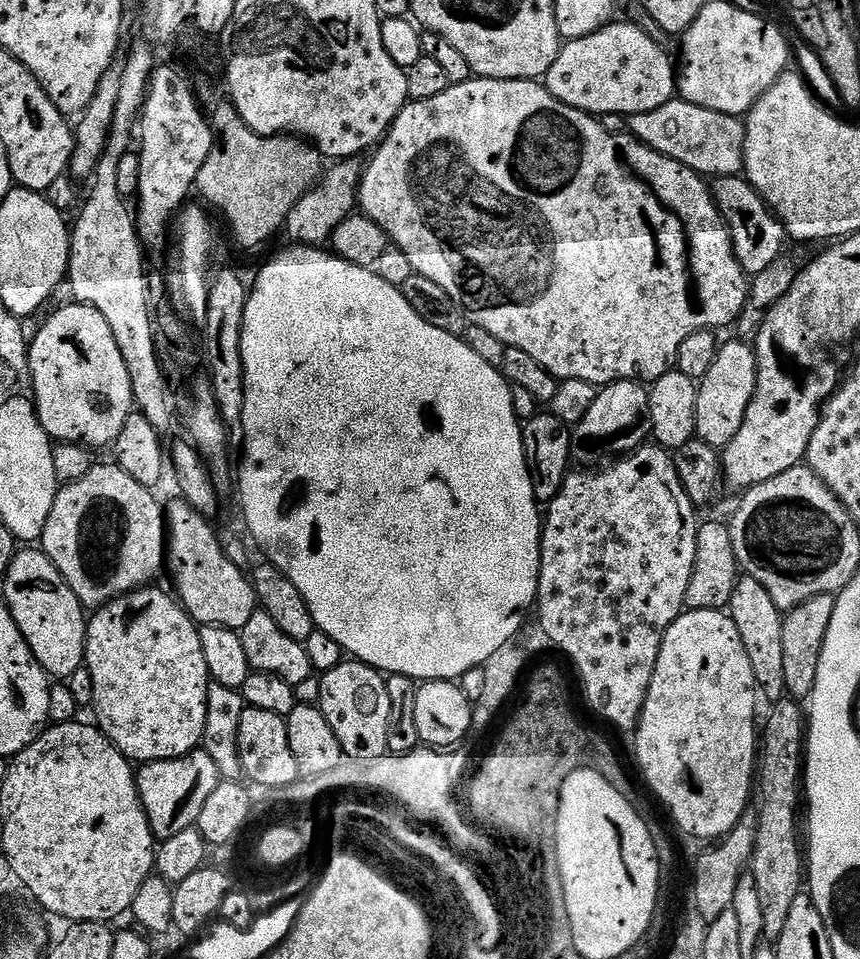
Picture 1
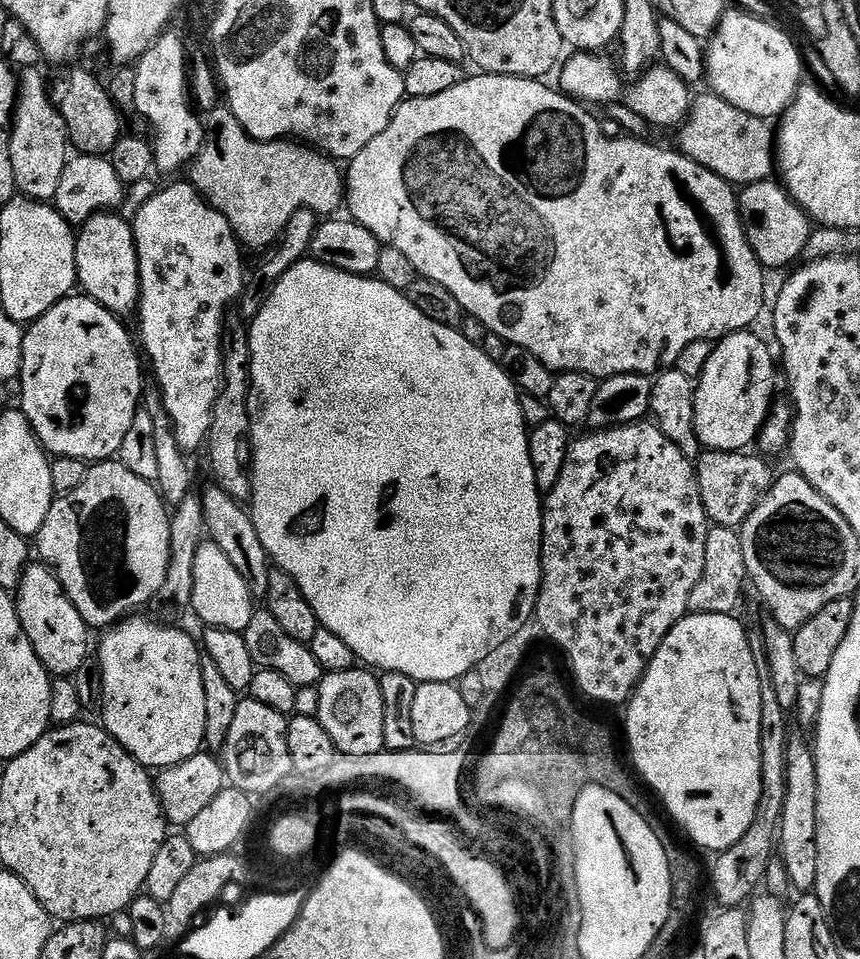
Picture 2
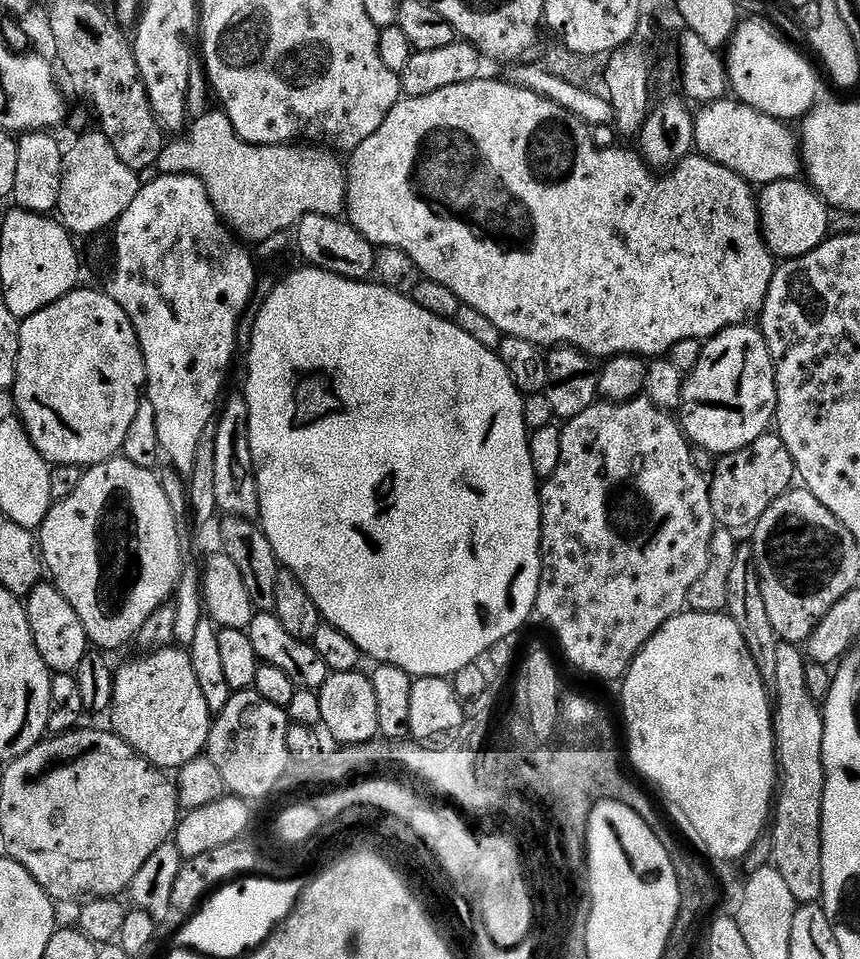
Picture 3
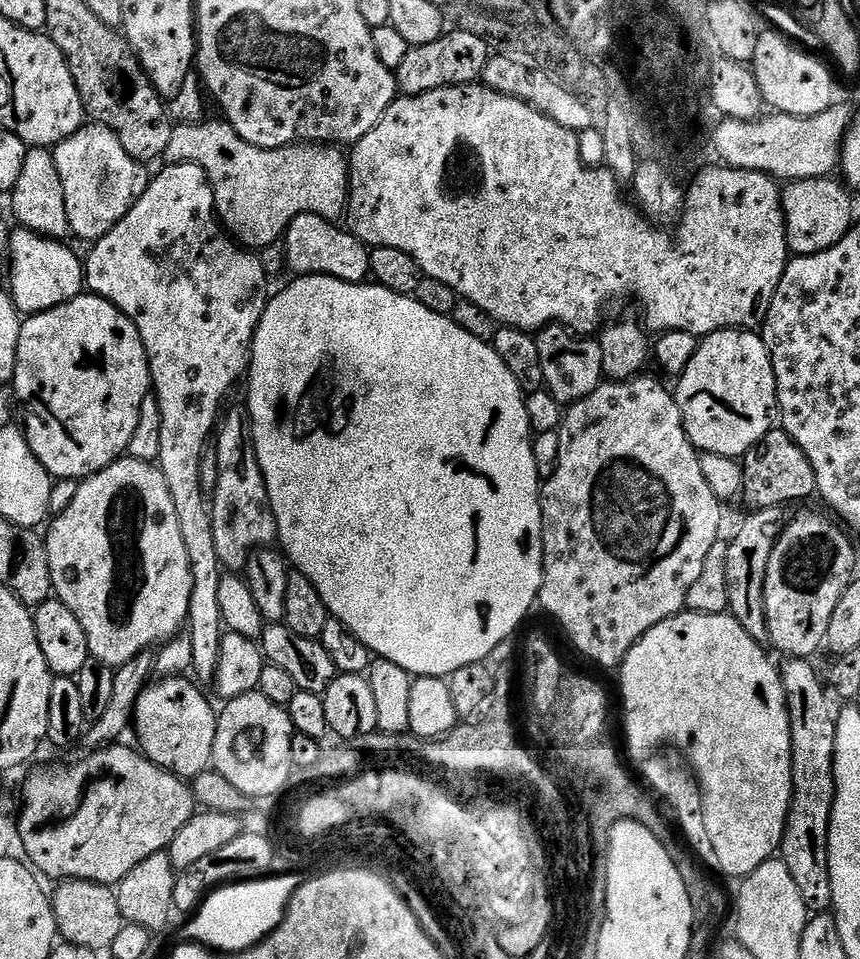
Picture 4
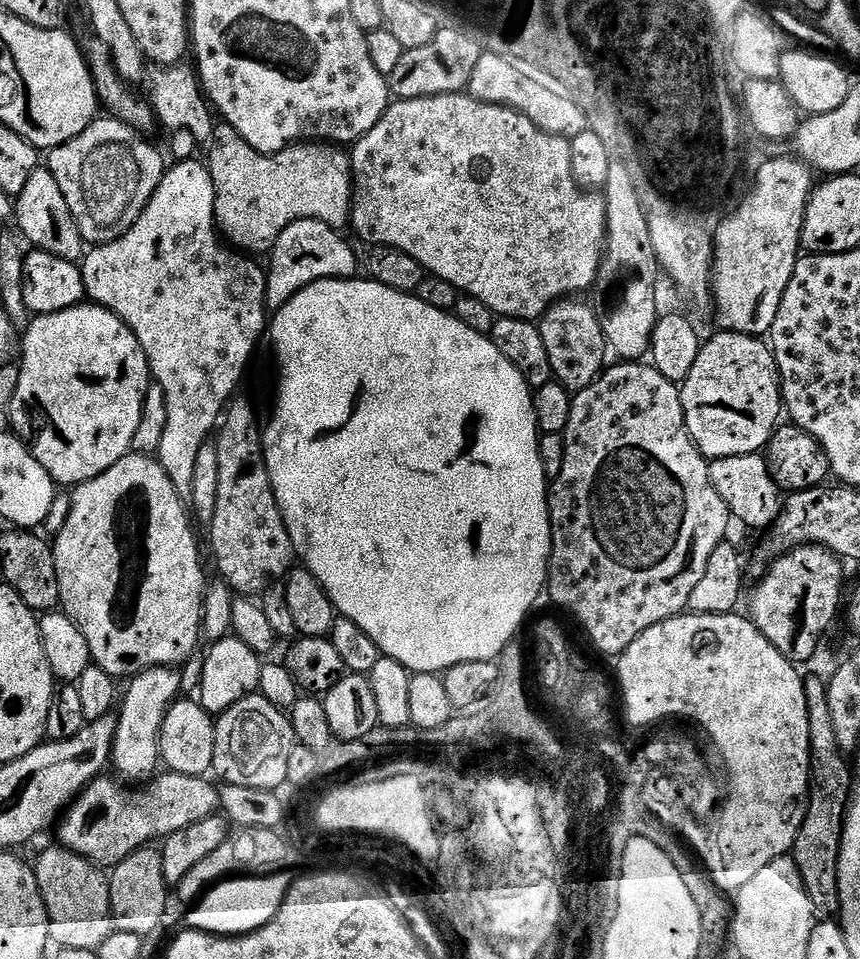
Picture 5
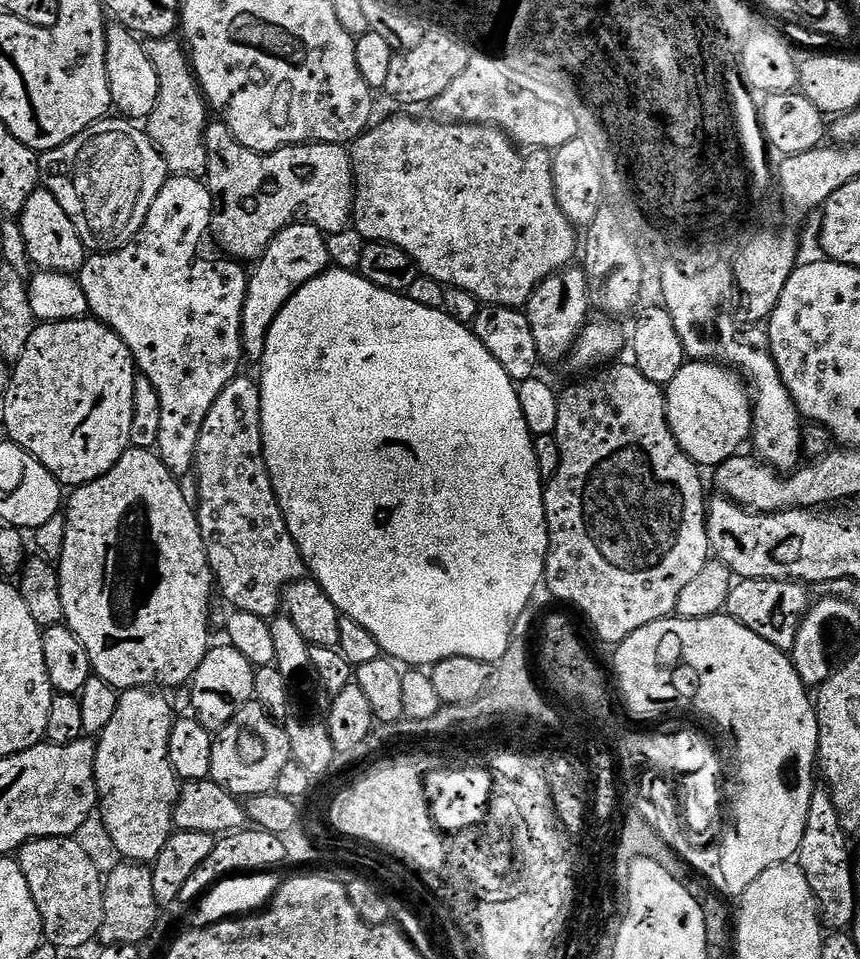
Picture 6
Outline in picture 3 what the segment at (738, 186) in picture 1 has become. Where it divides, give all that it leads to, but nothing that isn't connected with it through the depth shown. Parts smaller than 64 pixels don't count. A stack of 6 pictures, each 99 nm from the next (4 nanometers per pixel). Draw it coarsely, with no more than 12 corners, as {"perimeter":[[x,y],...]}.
{"perimeter":[[803,179],[763,185],[764,241],[781,261],[810,254],[833,213]]}

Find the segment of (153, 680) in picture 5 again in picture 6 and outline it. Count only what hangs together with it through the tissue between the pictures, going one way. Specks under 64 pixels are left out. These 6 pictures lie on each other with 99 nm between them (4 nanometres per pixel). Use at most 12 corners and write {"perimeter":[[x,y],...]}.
{"perimeter":[[125,689],[96,742],[98,817],[123,859],[172,836],[174,715]]}

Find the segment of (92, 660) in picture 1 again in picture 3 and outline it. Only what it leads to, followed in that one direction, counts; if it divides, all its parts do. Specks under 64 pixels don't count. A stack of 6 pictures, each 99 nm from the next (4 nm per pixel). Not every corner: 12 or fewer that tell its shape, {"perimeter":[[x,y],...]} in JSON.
{"perimeter":[[183,647],[115,673],[111,731],[161,770],[207,749],[214,714]]}

